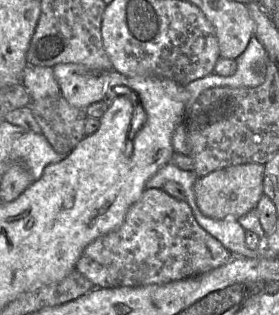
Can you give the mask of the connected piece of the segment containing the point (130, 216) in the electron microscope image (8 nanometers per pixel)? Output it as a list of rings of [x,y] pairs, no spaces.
[[[146,188],[141,198],[129,208],[123,224],[118,229],[98,237],[84,248],[75,269],[91,281],[95,288],[140,287],[151,284],[166,284],[197,276],[226,264],[233,257],[232,253],[220,241],[200,226],[186,200],[172,197],[163,188]]]

